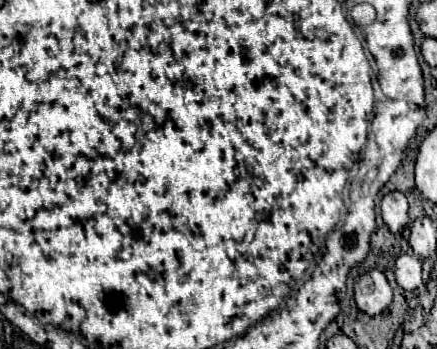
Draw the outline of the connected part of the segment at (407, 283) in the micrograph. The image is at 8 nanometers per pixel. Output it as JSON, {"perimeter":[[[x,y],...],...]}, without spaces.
{"perimeter":[[[401,253],[395,261],[395,277],[397,277],[397,283],[407,291],[421,287],[421,261],[419,261],[419,257]]]}

